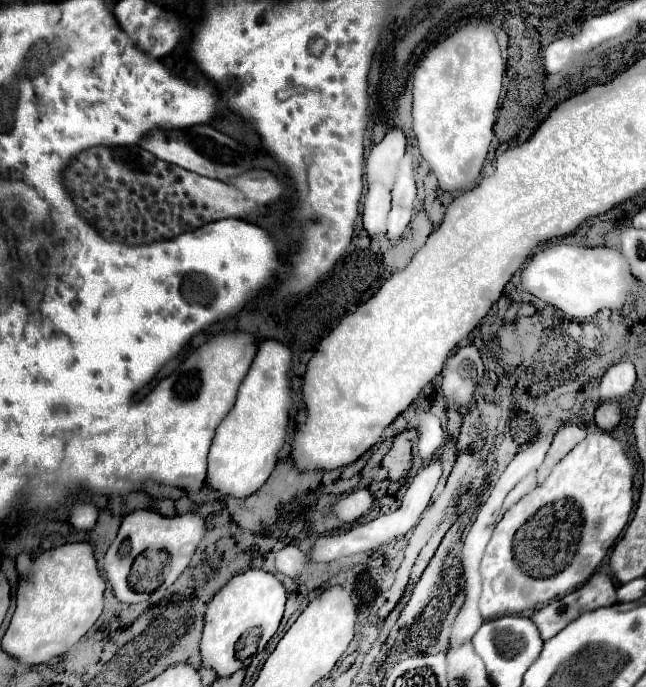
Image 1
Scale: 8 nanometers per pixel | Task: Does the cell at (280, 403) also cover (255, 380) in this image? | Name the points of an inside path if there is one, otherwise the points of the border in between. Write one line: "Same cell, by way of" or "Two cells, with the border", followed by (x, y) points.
Same cell, by way of (270, 387)

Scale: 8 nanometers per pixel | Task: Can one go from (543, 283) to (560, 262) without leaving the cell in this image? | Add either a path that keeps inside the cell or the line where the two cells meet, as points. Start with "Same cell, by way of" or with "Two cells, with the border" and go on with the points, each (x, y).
Same cell, by way of (561, 279)

